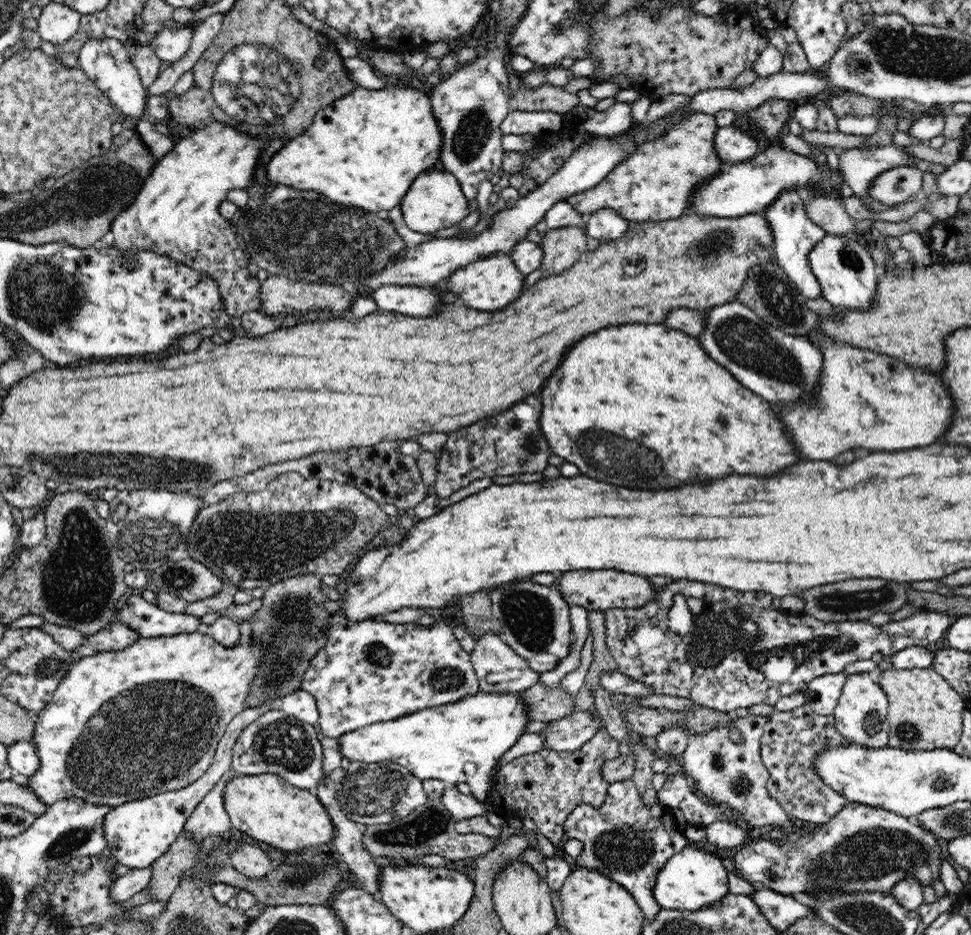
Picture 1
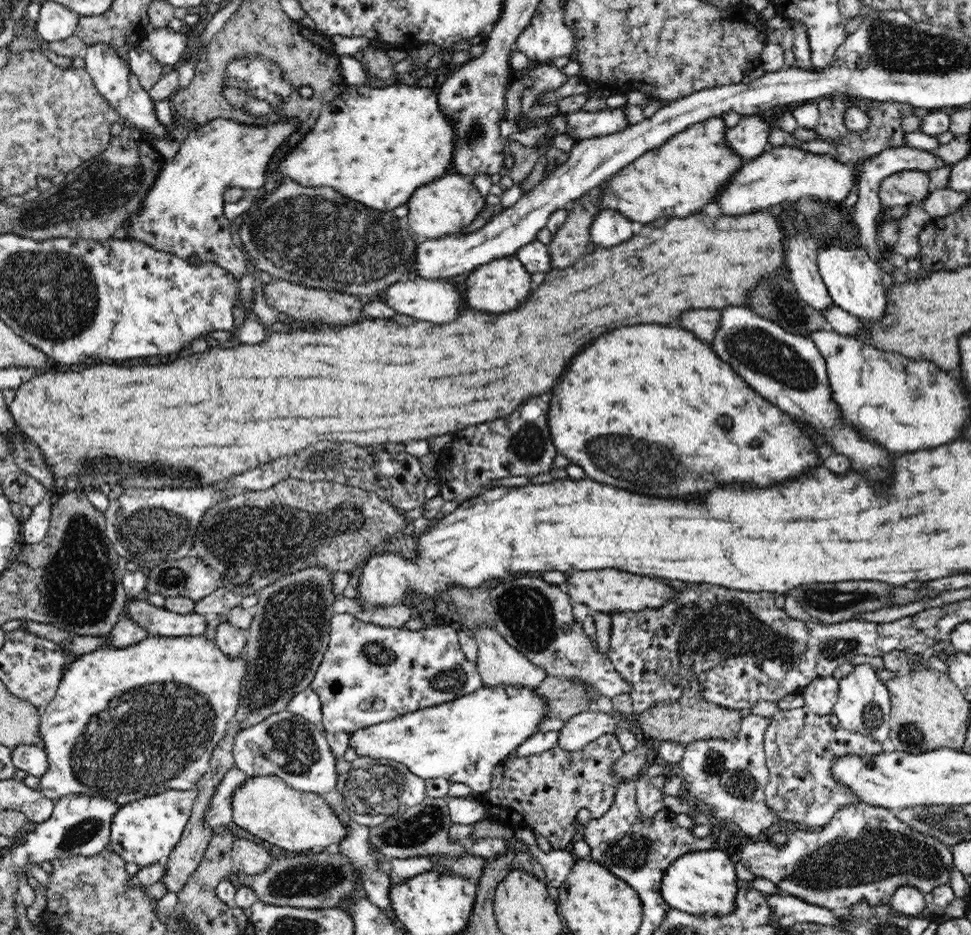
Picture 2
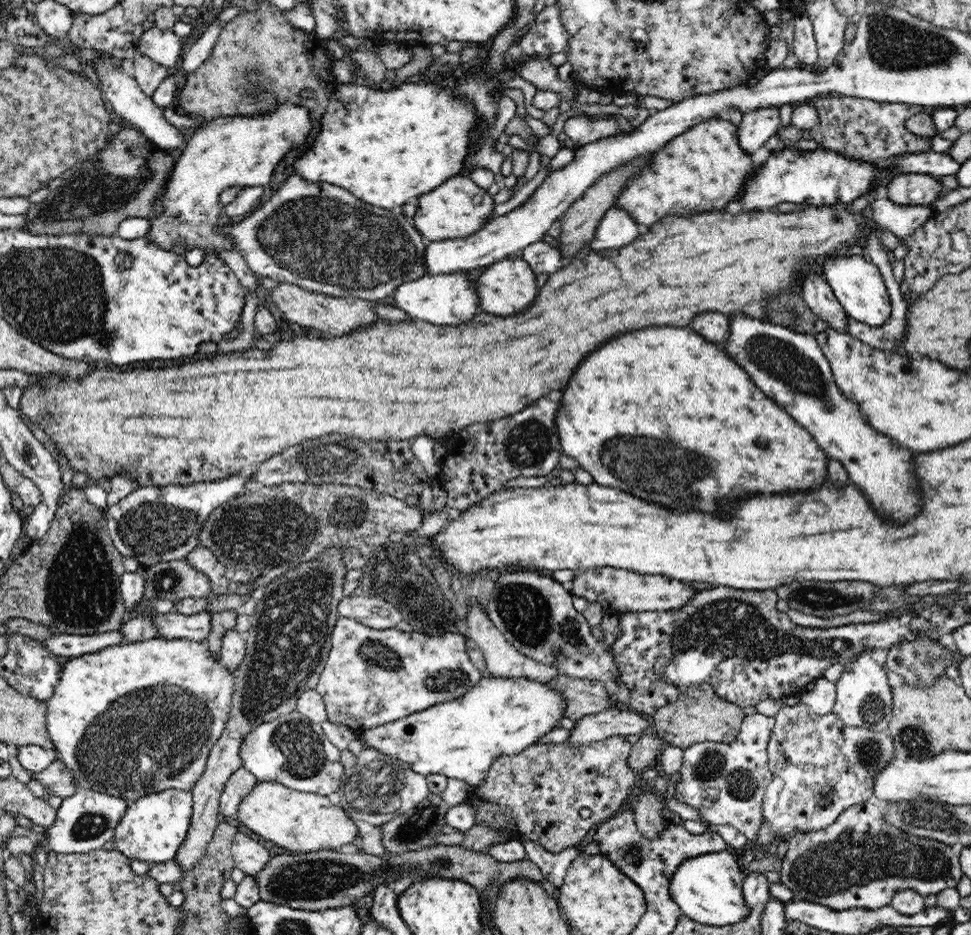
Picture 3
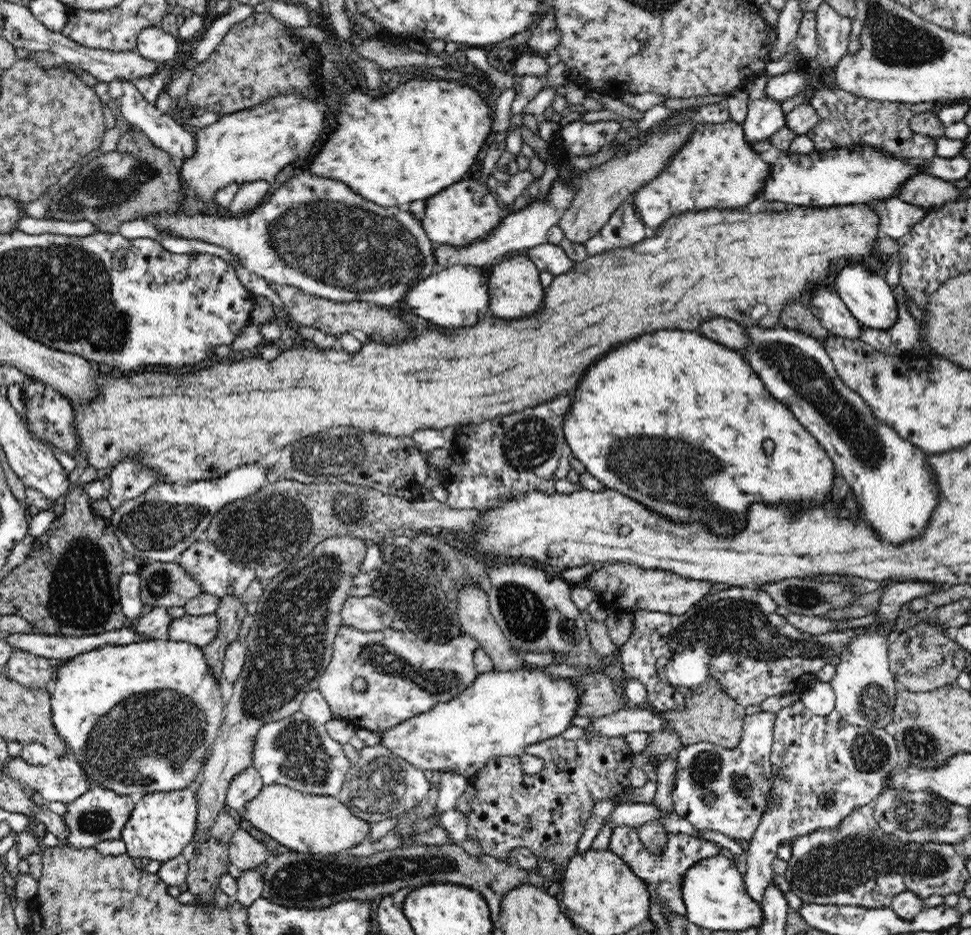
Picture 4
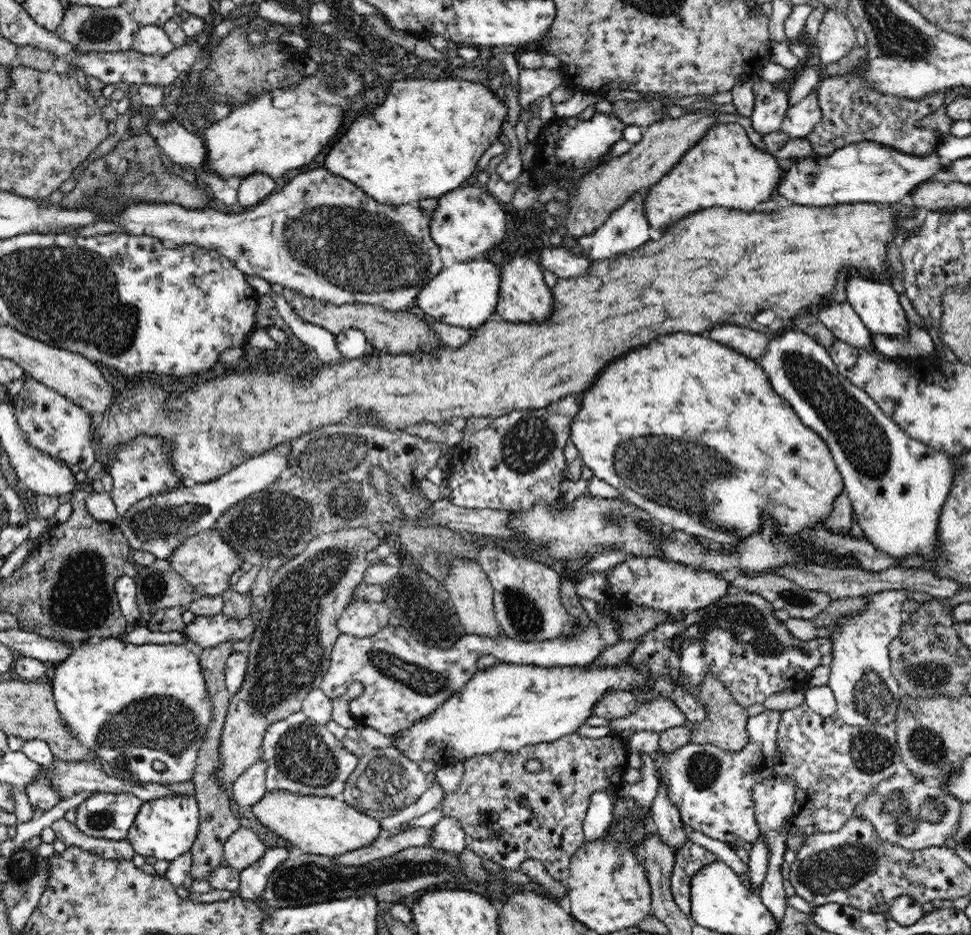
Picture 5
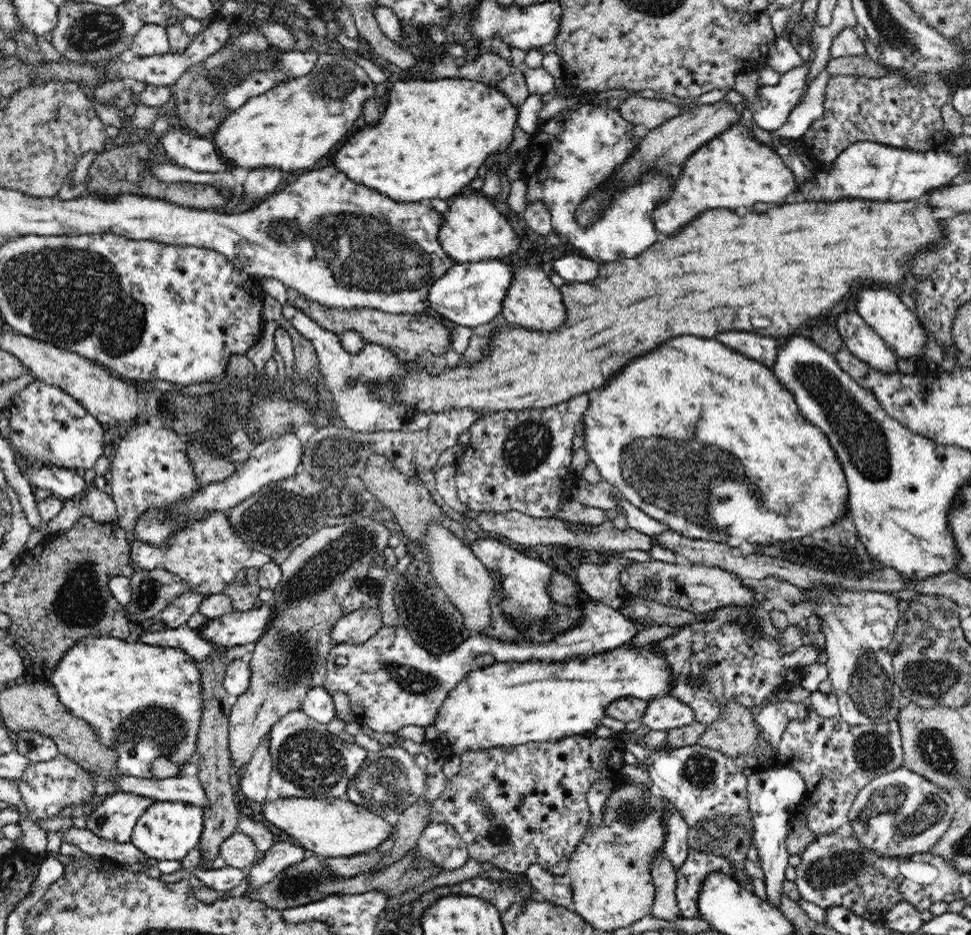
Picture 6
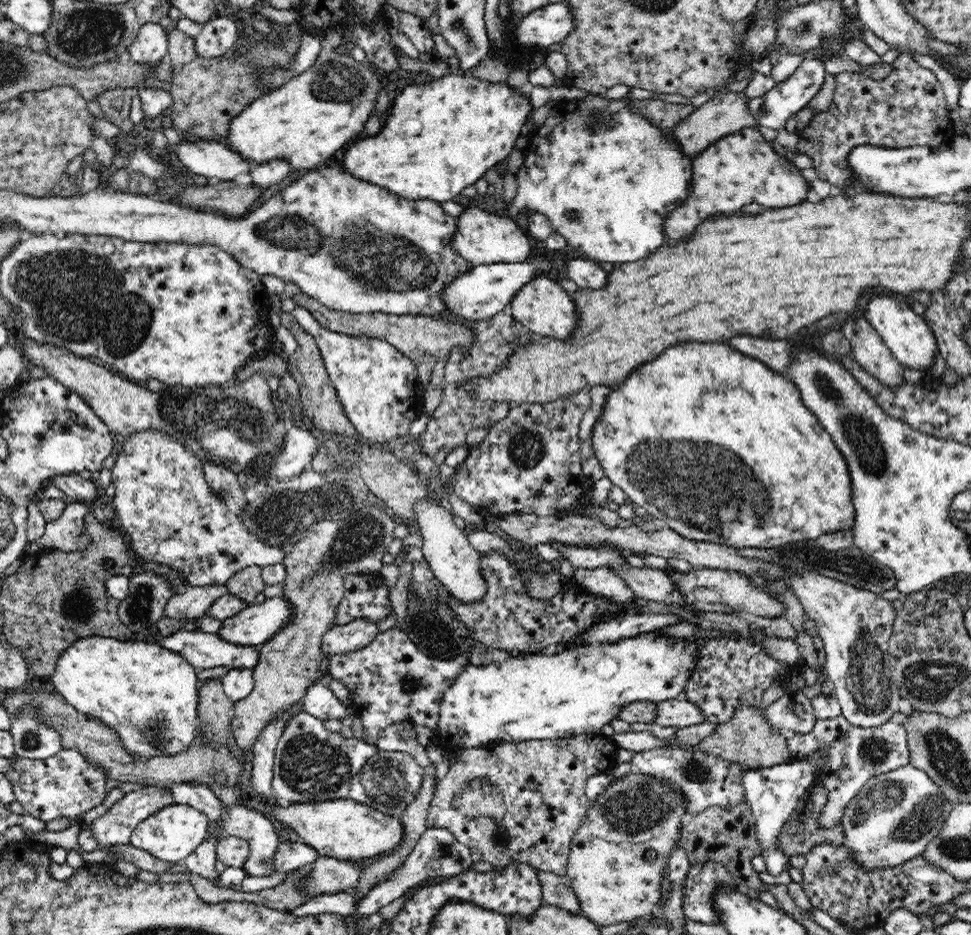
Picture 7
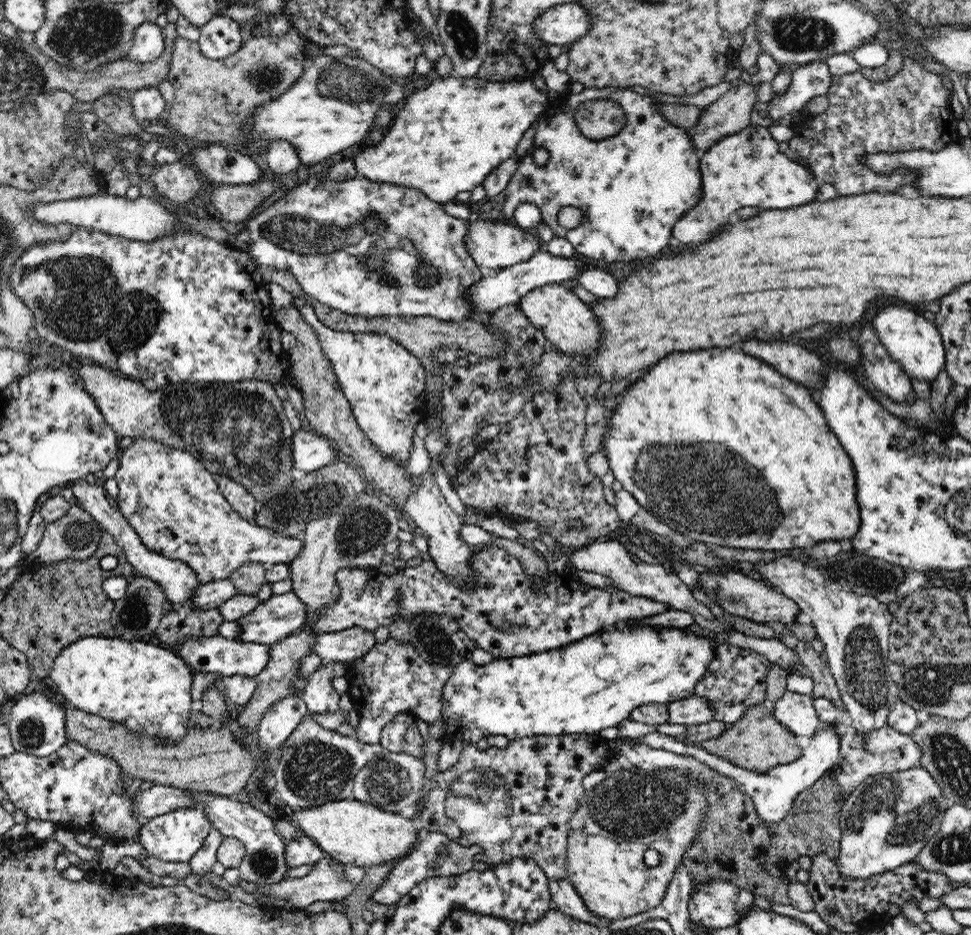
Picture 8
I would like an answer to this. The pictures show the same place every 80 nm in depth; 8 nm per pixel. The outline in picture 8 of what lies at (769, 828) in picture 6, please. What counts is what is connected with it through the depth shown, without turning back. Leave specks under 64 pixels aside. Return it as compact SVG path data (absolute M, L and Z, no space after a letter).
M823 726L814 734L811 738L810 746L804 748L802 754L788 765L781 765L772 768L768 773L758 774L753 771L748 771L734 764L730 761L724 760L716 755L708 753L705 749L702 749L698 744L688 744L681 739L677 739L670 736L663 736L658 732L652 732L645 736L638 738L616 738L614 742L621 740L623 744L644 744L649 748L668 750L676 754L691 755L698 759L698 761L704 762L706 765L714 768L718 773L730 777L738 783L740 789L752 799L754 807L756 807L756 813L760 817L760 821L766 823L766 825L775 825L779 823L788 813L790 813L793 807L795 798L805 791L809 786L814 785L821 777L827 775L828 772L832 772L833 768L837 764L838 752L839 752L839 738L831 728L824 728Z

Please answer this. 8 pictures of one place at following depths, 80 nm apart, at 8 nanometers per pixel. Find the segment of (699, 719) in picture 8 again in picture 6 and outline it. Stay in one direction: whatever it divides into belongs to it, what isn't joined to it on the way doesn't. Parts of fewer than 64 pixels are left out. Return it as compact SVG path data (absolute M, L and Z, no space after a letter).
M666 695L652 698L648 701L644 715L637 720L635 725L643 726L646 730L668 731L690 725L695 717L690 707L682 704L680 700Z

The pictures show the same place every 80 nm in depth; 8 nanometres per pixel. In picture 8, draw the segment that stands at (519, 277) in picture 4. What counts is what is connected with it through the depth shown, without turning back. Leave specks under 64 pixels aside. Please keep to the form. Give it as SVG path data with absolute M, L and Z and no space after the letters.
M544 284L538 289L530 290L516 307L524 313L532 327L542 331L550 345L563 350L566 355L582 355L587 358L596 352L596 342L600 342L600 325L588 305L584 304L576 294L558 284Z

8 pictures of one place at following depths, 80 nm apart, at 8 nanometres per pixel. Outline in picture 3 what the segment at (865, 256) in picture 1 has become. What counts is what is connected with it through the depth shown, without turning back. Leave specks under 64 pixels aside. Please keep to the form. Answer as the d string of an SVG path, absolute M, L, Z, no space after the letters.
M863 255L830 256L819 260L820 274L831 287L840 305L844 307L847 316L851 316L858 322L863 322L868 329L875 329L887 322L891 314L891 299L889 298L881 272Z

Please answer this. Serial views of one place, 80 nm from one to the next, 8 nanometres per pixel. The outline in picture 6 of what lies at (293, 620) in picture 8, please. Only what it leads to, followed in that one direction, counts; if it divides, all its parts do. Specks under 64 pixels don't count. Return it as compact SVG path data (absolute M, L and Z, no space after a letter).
M269 603L262 604L259 609L244 612L232 612L218 618L208 618L196 633L210 645L231 647L246 644L249 647L264 634L264 626L268 626L268 618L272 618Z

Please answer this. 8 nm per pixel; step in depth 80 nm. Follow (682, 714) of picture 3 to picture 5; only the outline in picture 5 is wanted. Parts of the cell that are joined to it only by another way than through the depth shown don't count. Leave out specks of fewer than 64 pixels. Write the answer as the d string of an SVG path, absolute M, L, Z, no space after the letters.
M705 674L700 684L684 684L684 691L692 694L704 706L707 718L700 723L684 722L682 726L690 732L689 743L708 745L711 743L724 751L736 753L748 745L747 721L749 715L746 707L741 706L730 691L712 674Z

